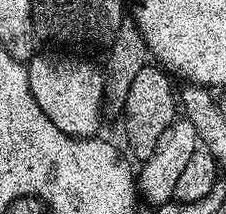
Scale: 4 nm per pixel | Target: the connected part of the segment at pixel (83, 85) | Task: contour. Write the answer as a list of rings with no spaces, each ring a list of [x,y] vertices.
[[[53,54],[57,56],[34,55],[28,61],[29,86],[35,98],[37,108],[63,134],[74,138],[93,138],[98,135],[97,127],[103,121],[103,105],[105,102],[105,74],[100,67],[88,64],[88,59],[78,58],[73,54]]]

